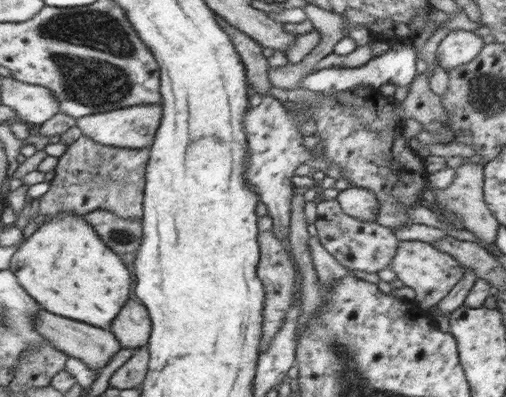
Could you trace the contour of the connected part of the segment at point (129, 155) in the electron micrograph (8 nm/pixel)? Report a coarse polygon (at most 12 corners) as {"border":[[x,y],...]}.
{"border":[[81,135],[38,215],[141,220],[149,154]]}

